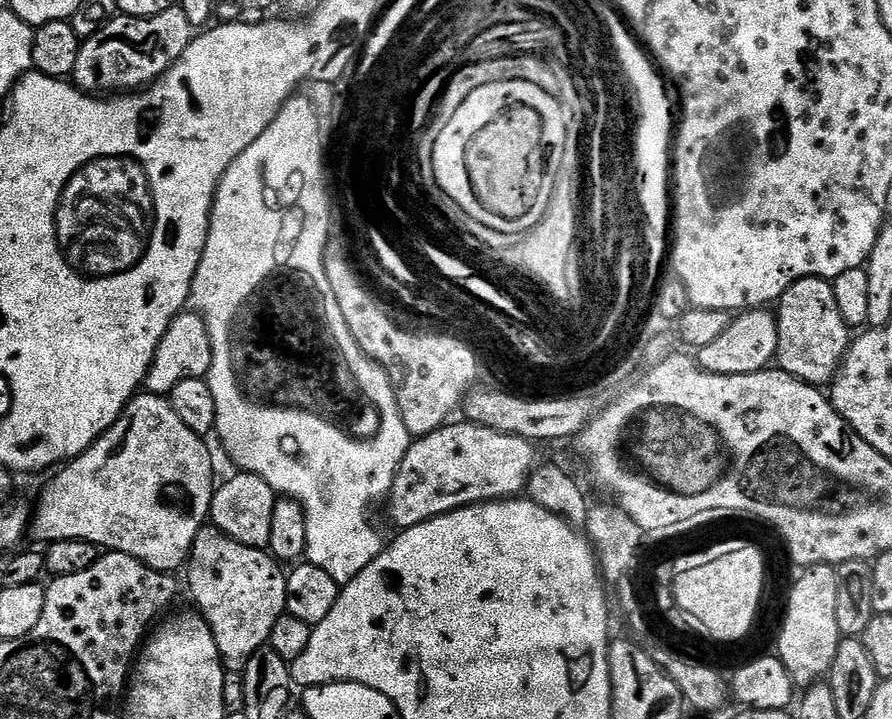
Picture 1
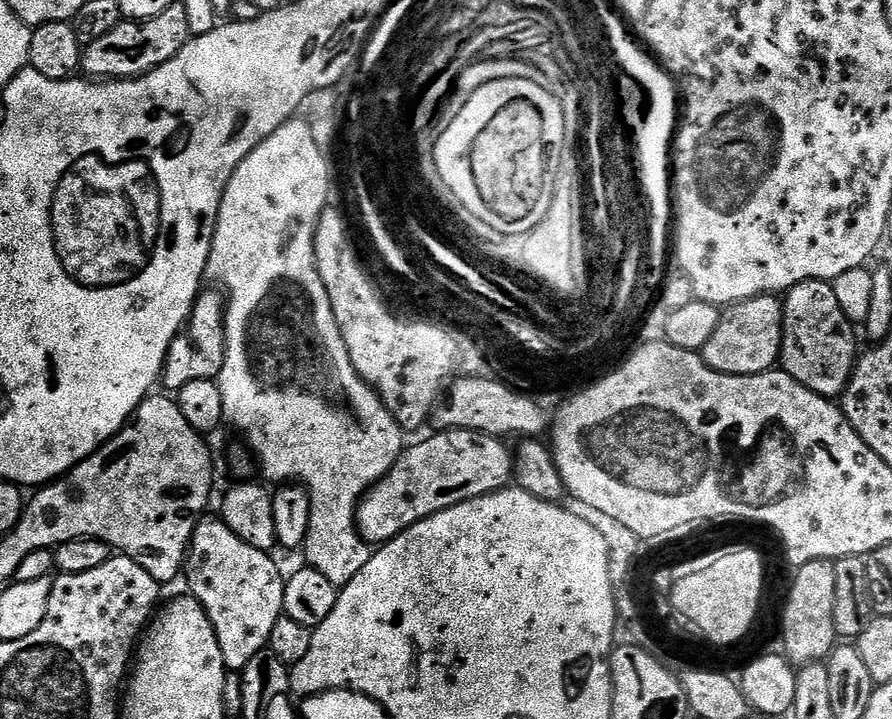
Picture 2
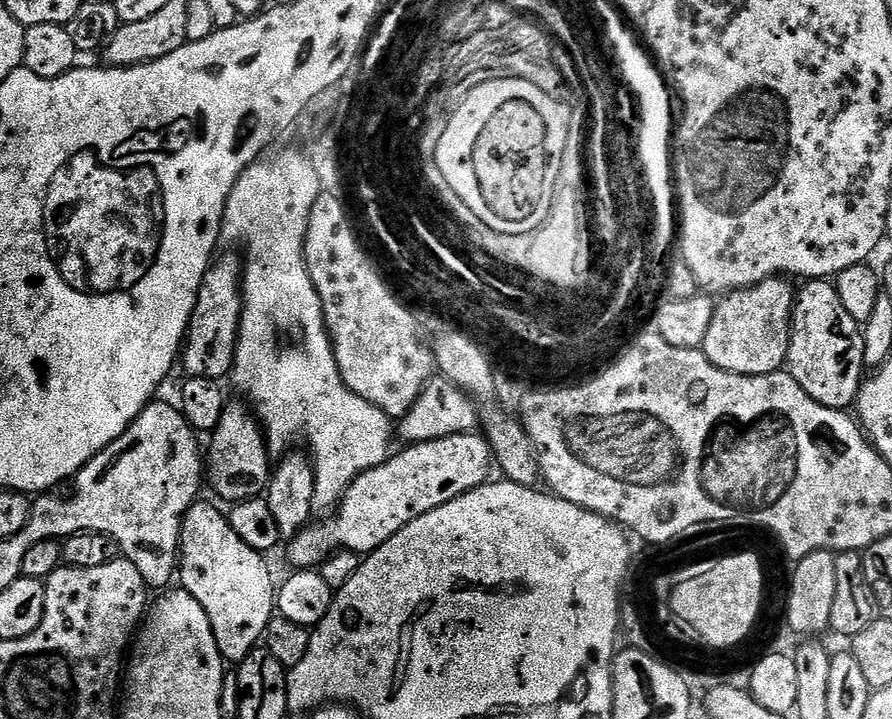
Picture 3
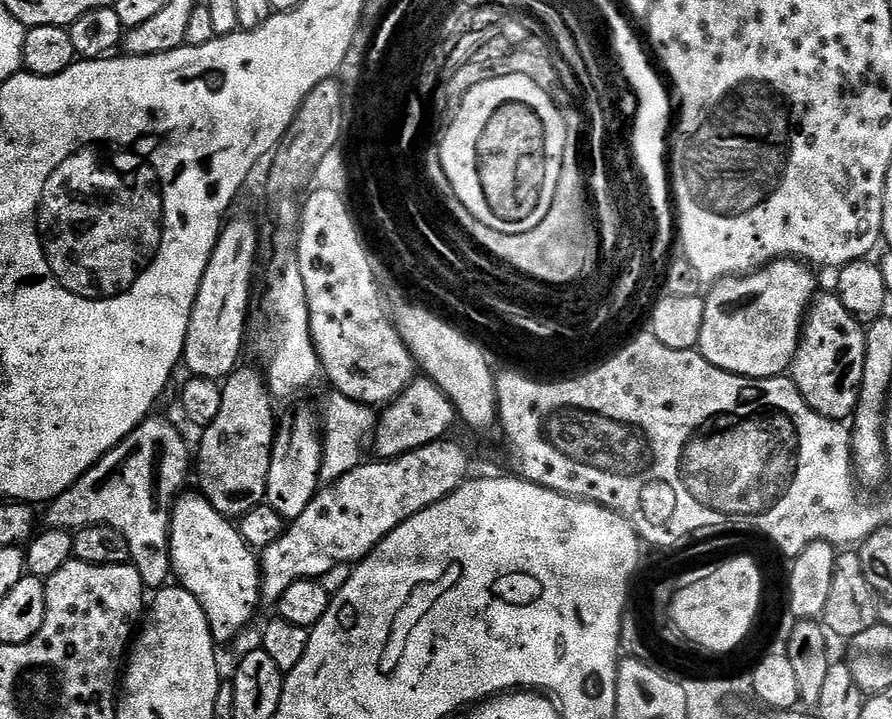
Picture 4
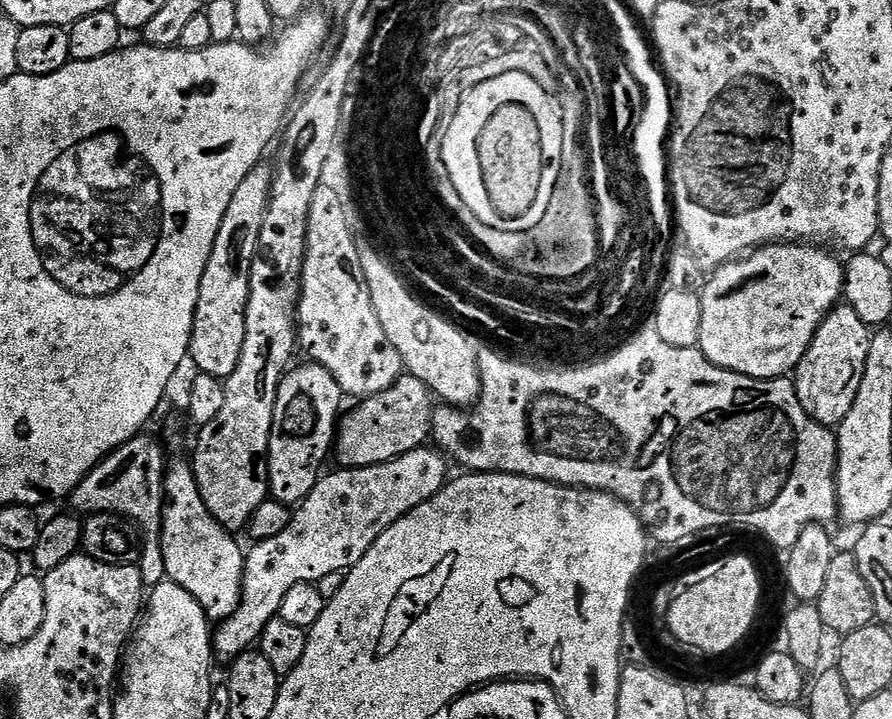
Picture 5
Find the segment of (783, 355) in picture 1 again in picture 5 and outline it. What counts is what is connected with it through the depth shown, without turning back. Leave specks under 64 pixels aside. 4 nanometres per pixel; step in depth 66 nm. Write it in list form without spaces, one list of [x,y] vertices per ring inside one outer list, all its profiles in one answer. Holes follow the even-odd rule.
[[[841,302],[818,326],[806,354],[794,370],[794,383],[802,410],[823,428],[835,429],[850,414],[858,386],[862,386],[862,370],[866,370],[866,354],[870,354],[873,329],[847,302]]]

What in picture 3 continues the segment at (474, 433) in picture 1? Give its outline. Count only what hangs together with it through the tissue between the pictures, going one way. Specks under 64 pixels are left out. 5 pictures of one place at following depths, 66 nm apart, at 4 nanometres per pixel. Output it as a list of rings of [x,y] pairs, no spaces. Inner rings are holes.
[[[480,434],[408,444],[398,452],[389,455],[386,463],[358,474],[345,490],[334,514],[325,515],[328,516],[325,520],[309,523],[293,540],[287,541],[288,560],[293,569],[315,569],[341,549],[357,554],[373,552],[394,538],[402,526],[410,526],[414,518],[422,518],[422,514],[430,514],[430,510],[446,506],[446,502],[489,483],[491,476],[488,475],[494,472],[492,447]]]

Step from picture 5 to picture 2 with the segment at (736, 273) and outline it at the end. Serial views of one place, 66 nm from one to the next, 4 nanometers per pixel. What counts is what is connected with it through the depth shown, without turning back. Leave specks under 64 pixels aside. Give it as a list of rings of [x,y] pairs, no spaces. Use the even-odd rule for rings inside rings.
[[[775,295],[759,296],[731,305],[702,350],[705,362],[731,376],[753,376],[777,367],[784,337],[784,306]]]

